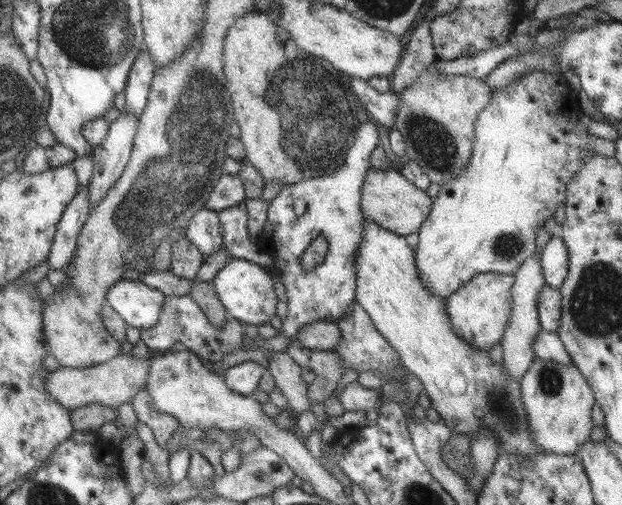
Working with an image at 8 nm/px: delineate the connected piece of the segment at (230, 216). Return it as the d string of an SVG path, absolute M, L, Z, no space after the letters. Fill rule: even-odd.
M243 202L217 211L223 234L223 246L229 256L248 260L264 269L272 270L270 274L280 280L279 272L272 266L271 258L258 250L258 243L251 242L246 230L246 206Z

